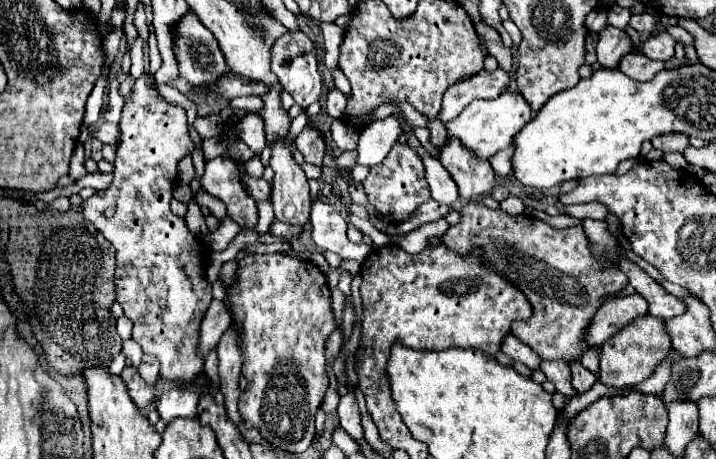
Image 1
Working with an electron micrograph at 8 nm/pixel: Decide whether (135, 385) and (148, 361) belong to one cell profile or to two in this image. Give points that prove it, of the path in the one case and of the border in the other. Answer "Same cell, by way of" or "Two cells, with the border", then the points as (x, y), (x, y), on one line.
Two cells, with the border (136, 368), (137, 372), (139, 373), (139, 376), (143, 378), (143, 380), (147, 384), (154, 385)

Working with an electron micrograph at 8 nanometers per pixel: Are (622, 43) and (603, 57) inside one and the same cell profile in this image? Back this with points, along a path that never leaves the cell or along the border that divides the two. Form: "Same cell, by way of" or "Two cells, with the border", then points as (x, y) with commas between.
Same cell, by way of (611, 57)

